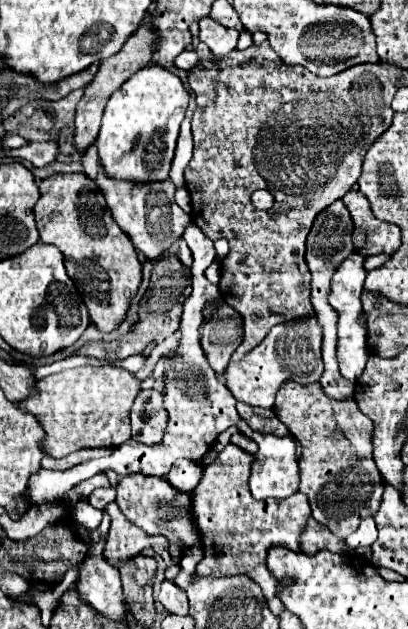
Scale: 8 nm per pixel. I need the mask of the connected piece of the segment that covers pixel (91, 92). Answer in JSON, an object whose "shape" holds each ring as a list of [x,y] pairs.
{"shape":[[[146,20],[136,30],[136,34],[132,34],[124,42],[124,46],[120,48],[118,54],[114,54],[114,56],[100,62],[98,76],[94,76],[94,82],[90,82],[90,86],[86,86],[84,96],[82,96],[82,100],[76,108],[76,146],[78,146],[78,150],[84,152],[96,140],[98,130],[100,130],[100,120],[102,120],[102,114],[104,114],[104,106],[106,106],[110,94],[114,90],[118,90],[136,70],[150,64],[150,60],[154,56],[154,46],[158,46],[158,34],[154,34],[154,26],[150,26],[150,20]]]}

